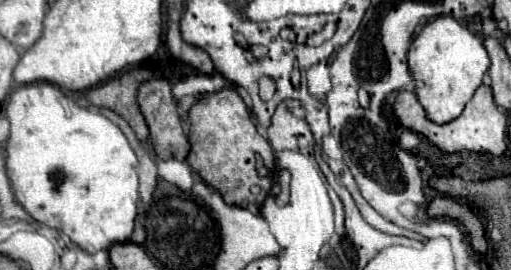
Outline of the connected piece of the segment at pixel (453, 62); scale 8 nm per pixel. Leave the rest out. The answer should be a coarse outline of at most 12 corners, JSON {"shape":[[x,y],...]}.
{"shape":[[429,20],[407,58],[427,116],[463,112],[489,70],[483,36]]}

